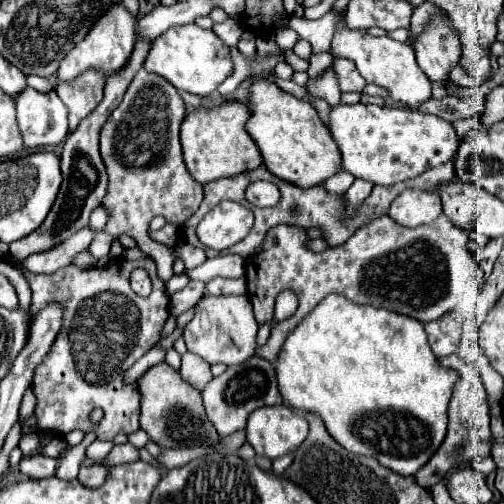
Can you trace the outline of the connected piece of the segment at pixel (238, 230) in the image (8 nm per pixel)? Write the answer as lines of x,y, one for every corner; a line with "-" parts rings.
221,201
199,223
199,241
211,249
227,249
241,241
253,227
253,213
249,207
235,201

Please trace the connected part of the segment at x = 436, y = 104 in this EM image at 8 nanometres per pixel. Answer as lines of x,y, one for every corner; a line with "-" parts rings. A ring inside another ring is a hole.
443,97
443,99
431,99
431,101
423,101
417,111
421,113
429,113
429,115
437,115
445,121
459,121
459,119
467,119
475,113
483,113
485,111
485,97
467,97
467,99
459,99
459,97

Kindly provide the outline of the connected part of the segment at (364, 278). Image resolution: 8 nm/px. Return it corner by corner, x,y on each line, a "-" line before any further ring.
383,214
383,217
367,223
363,229
357,229
343,245
339,247
329,247
321,253
315,253
307,247
309,237
305,233
303,227
289,227
289,225
275,225
273,229
267,231
261,249
257,253
253,253
251,257
245,259
245,279
247,279
247,295
249,301
253,305
253,313
255,319
259,323
265,321
273,321
273,307
275,307
275,297
283,291
283,289
293,289
299,297
299,307
295,311
295,315
291,315
289,319
275,323
271,329
271,337
263,347
255,349
257,357
263,357
267,361
275,361
275,357
279,355
279,347
283,345
285,337
289,335
289,331
293,327
297,327
301,323
301,319
315,309
315,305
329,293
339,293
345,295
347,299
351,299
353,303
359,305
371,305
371,307
383,307
401,315
409,315
421,323
433,321
437,317
441,317
447,311
453,311
457,305
457,289
449,285
449,265
447,265
447,253
451,251
451,245
447,239
443,239
439,235
439,231
431,225
419,225
415,229
403,227
399,223
395,223
389,215

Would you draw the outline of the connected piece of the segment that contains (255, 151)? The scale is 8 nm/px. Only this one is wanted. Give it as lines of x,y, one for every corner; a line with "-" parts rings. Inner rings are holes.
223,101
211,109
191,111
181,125
181,145
189,173
199,183
209,183
221,177
233,177
251,169
261,167
261,151
245,129
251,109
237,101

